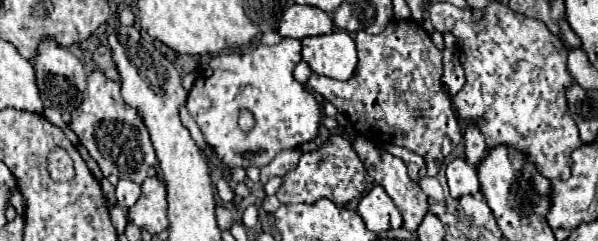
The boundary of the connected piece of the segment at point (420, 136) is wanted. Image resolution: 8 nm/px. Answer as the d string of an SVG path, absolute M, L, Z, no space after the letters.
M394 19L388 23L388 27L378 35L368 35L364 31L356 33L356 49L358 49L358 67L356 73L348 81L336 81L318 73L312 73L308 79L308 87L316 93L320 93L326 101L330 101L340 113L344 113L354 129L370 137L372 143L392 143L400 145L420 157L424 157L428 175L436 175L440 169L440 163L450 155L450 151L462 141L460 135L460 121L452 109L450 95L442 89L440 77L442 77L442 53L434 47L430 35L424 31L422 25L418 25L412 19Z

